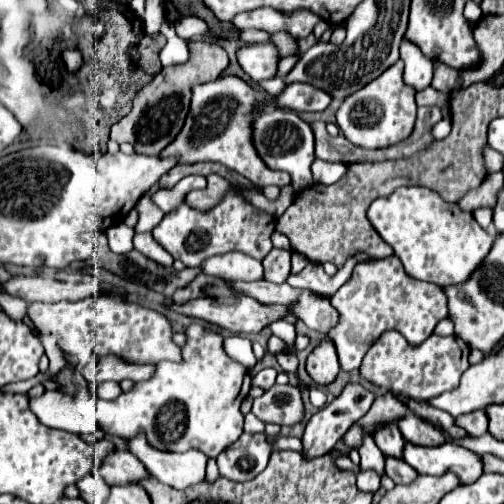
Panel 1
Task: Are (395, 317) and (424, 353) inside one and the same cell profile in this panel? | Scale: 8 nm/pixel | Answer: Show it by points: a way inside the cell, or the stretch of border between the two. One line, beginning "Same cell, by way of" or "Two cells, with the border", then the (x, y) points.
Two cells, with the border (369, 348), (375, 343), (377, 338), (381, 337), (383, 332), (389, 330), (400, 332), (411, 346), (419, 346), (431, 334), (434, 334)

